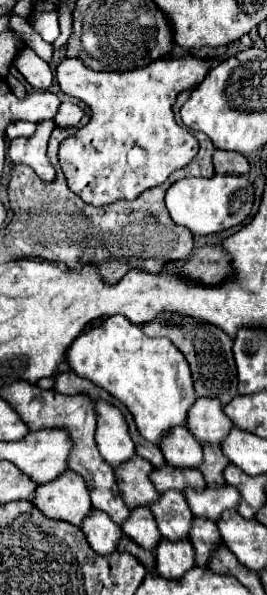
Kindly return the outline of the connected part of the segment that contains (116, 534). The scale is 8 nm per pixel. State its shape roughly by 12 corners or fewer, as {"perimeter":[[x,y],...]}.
{"perimeter":[[90,510],[80,530],[96,554],[116,550],[122,530],[100,510]]}

